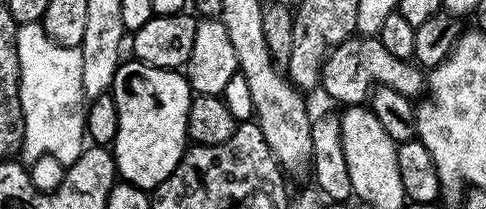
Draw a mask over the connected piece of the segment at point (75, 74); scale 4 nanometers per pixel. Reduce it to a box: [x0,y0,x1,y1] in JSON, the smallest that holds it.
[16,22,86,192]

